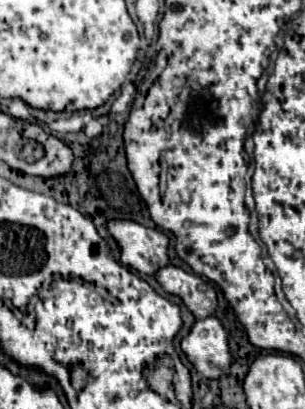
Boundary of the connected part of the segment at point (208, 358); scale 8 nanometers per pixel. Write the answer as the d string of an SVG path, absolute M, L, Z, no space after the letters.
M217 317L195 321L191 333L183 339L181 349L207 379L219 379L231 369L233 353L227 341L227 331Z

